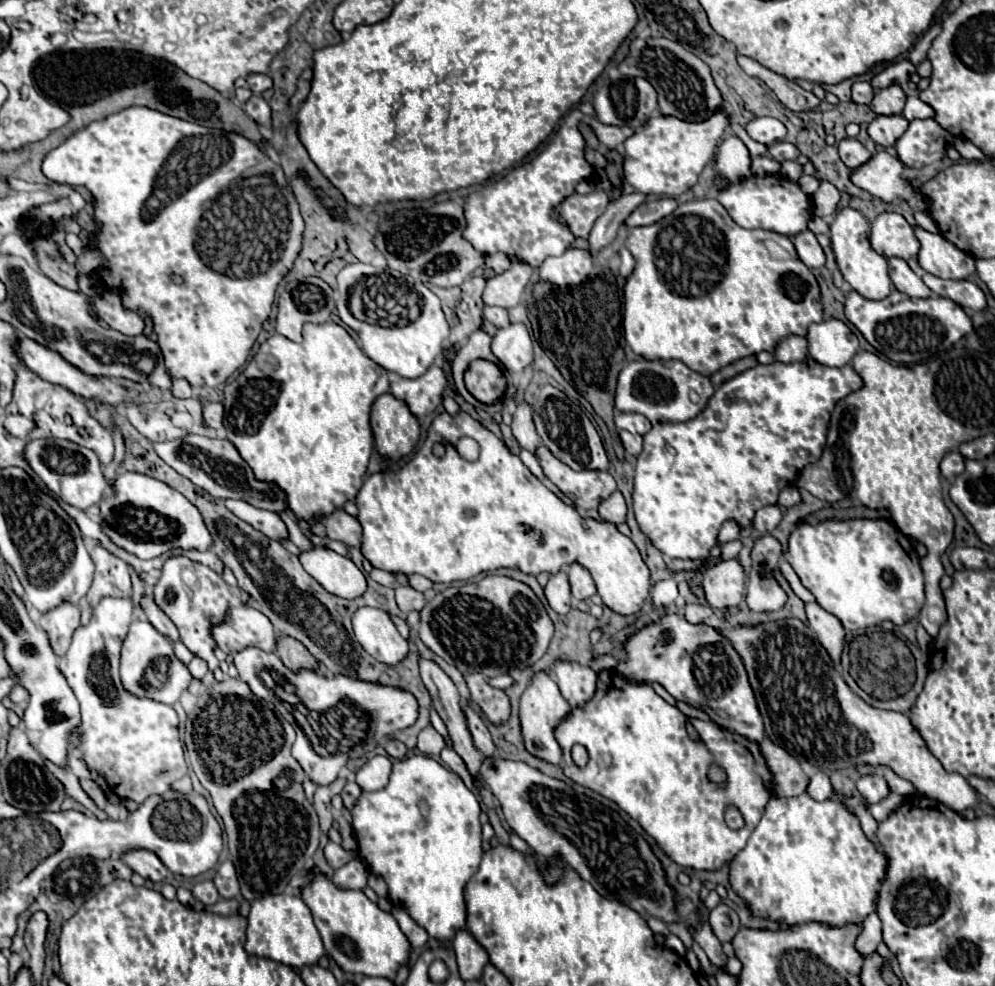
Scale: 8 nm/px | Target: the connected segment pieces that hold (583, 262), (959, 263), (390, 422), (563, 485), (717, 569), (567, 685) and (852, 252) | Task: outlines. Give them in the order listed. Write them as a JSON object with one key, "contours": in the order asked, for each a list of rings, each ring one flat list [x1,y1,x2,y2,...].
{"contours":[[[569,247,559,257,547,257,539,267,541,279,555,285,573,285,575,277,585,279,593,269,593,255,589,249]],[[915,227,915,237,921,243,919,265,941,279,967,279,975,273,975,259,957,249,943,235,933,235,921,227]],[[383,393,375,399,371,409,371,429,377,451,391,461,411,453,419,439,419,419,405,401,391,393]],[[545,445,535,449,535,457,547,479,553,481,559,491,575,503,579,511,597,509,599,503,617,489,615,479,607,471,573,471,559,459,555,459]],[[731,559,707,569,703,575,703,589,714,609,738,606,745,591,743,567,737,559]],[[557,661,555,663,557,685,567,699,571,709,581,709,595,695,597,673,591,667,581,667,577,663]],[[845,207,837,213,831,225,831,245,833,245,839,271,843,273,843,279,859,295,863,295,865,299,873,299,873,301,881,301,889,295,891,279,887,275,887,259,869,247,869,223,859,211]]]}

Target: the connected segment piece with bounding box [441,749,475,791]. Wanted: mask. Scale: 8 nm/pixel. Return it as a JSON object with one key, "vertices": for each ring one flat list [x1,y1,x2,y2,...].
{"vertices":[[443,749,441,751,441,761,451,769,451,771,455,771,461,779,463,779,463,783,467,785,467,789,471,789,471,791,475,791,475,785,473,785,473,779,471,779,471,773,467,771,467,765,465,765,465,761,453,751,453,749]]}

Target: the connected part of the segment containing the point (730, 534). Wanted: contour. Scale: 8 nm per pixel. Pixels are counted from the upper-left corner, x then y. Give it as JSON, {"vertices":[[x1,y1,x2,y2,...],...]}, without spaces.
{"vertices":[[727,521,727,525,723,525,723,529,717,535,717,543,719,545,725,545,729,541,735,541,739,537,739,531,741,531,739,525,735,525,733,521]]}

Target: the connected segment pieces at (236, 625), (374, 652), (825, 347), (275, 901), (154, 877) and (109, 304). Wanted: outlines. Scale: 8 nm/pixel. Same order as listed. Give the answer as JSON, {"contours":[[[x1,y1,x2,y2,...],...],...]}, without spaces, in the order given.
{"contours":[[[245,605,233,609,229,619,213,629,217,647,225,653,237,653,243,647,259,647,277,653,277,635,279,631,263,613]],[[359,609,353,615,353,631,361,647,385,665,397,665,409,655,407,641,399,635,391,617,381,609]],[[829,319,809,327,809,357,827,367,843,367,859,351,857,335,839,319]],[[267,895,251,903,251,911,247,917,247,953,257,953,257,957,269,957,273,961,291,965,291,967,305,967,315,965,319,957,325,953,319,931,313,923,309,907,303,903,301,897,295,895]],[[141,849,141,851,129,851,123,855,123,861,135,871,139,873,143,879,149,879,153,883,161,883,165,881,167,877,167,867,161,863,161,859,147,851,147,849]],[[113,291,95,295,95,309,99,313,99,317,115,331,123,333,123,335,141,335,145,323,143,317,139,317,137,313,127,313,121,307,119,295]]]}

